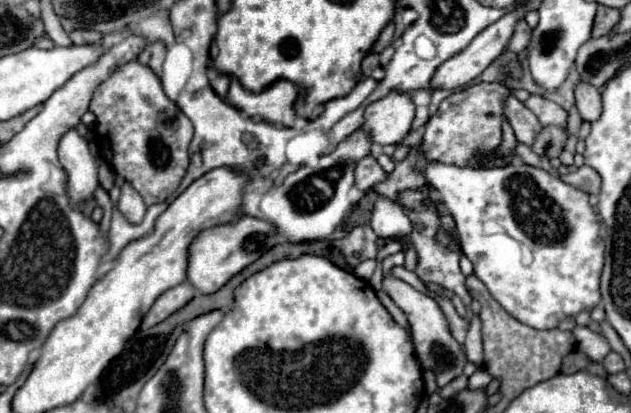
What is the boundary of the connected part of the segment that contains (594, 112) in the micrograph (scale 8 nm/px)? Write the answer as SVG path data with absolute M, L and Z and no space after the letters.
M577 81L575 105L577 105L581 119L595 121L601 115L601 93L593 85L589 85L585 81Z

